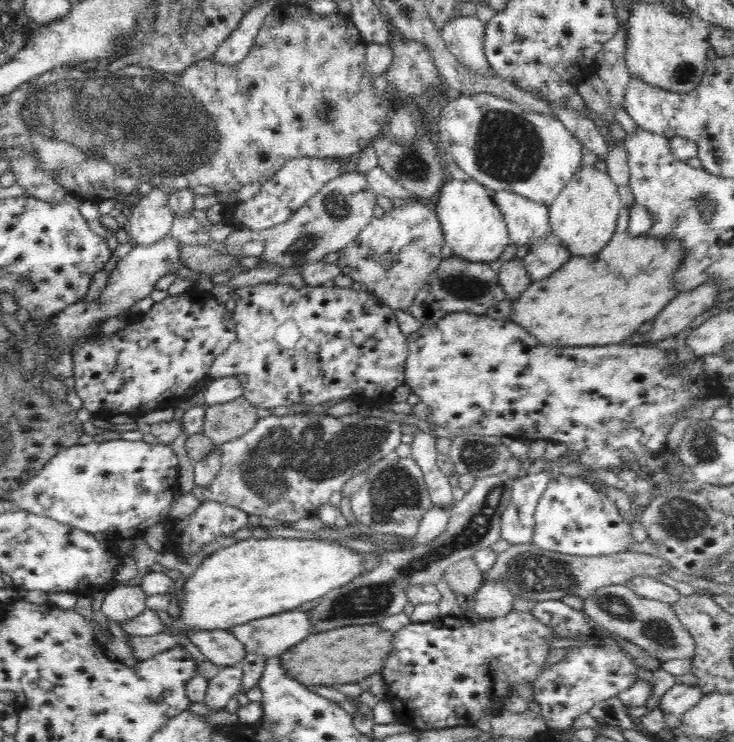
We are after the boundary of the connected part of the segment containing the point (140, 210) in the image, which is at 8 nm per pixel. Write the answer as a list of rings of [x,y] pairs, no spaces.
[[[153,189],[128,211],[123,228],[140,246],[152,246],[170,234],[175,216],[167,205],[168,193]]]

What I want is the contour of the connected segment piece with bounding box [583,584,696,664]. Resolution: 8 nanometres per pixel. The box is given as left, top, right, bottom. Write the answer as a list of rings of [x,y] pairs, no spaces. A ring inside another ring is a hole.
[[[627,584],[598,587],[585,598],[583,609],[598,625],[640,646],[661,664],[668,660],[672,662],[674,659],[692,659],[696,656],[694,637],[678,620],[671,604],[644,598],[636,594]]]

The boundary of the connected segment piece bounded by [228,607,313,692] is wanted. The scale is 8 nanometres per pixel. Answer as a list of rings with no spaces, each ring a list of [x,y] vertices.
[[[298,607],[280,614],[254,619],[252,622],[244,622],[240,626],[232,626],[228,628],[228,631],[236,635],[236,638],[246,647],[246,657],[241,661],[243,675],[239,690],[247,692],[258,685],[264,667],[270,658],[282,657],[282,654],[285,654],[291,646],[302,642],[313,633],[312,617],[310,617],[310,611]]]

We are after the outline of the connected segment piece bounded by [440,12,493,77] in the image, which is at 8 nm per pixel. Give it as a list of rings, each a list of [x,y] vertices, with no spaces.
[[[466,12],[442,26],[441,38],[457,61],[476,74],[492,77],[492,65],[485,54],[484,22],[472,12]]]

